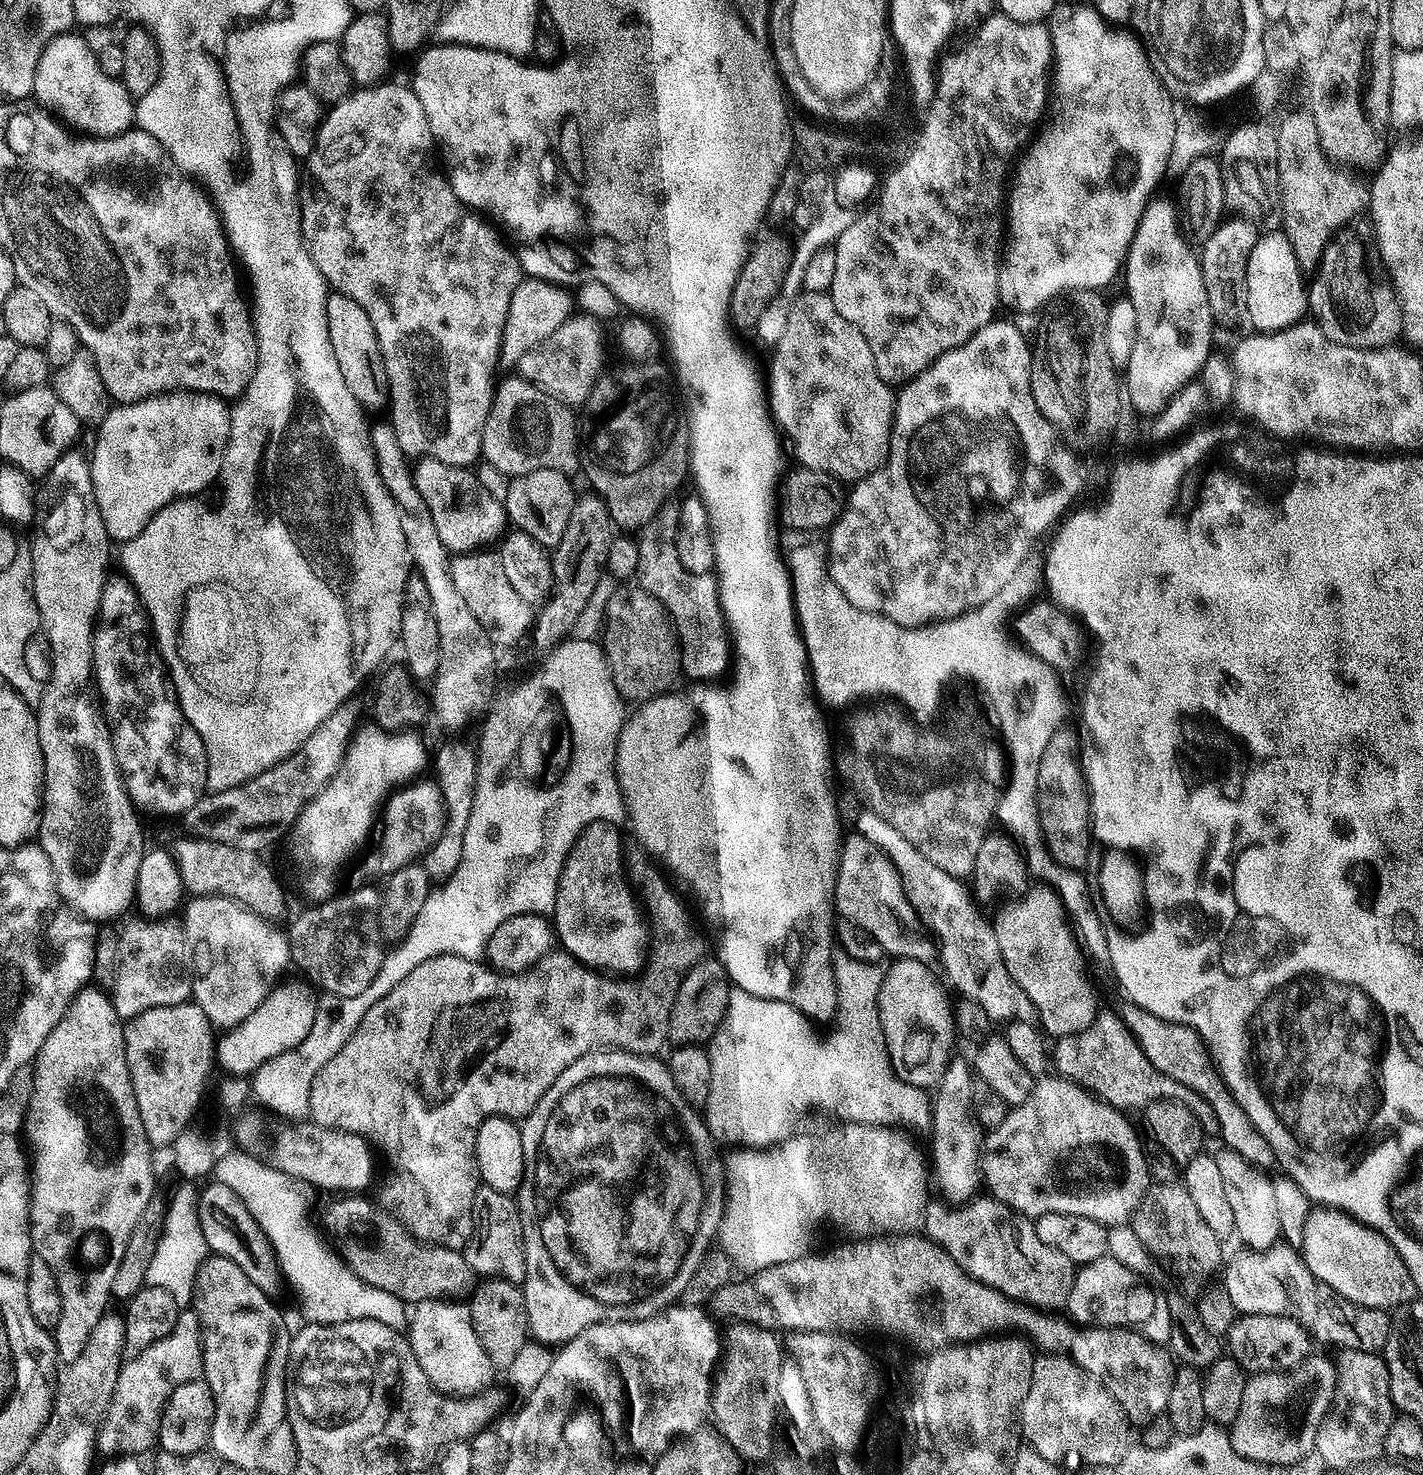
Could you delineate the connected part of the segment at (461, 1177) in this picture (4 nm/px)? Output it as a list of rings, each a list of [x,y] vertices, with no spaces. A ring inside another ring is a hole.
[[[637,850],[637,852],[632,853],[631,851],[626,858],[626,868],[630,873],[632,882],[642,895],[643,903],[646,905],[647,913],[650,915],[651,927],[654,929],[654,949],[651,951],[650,965],[646,970],[646,973],[648,972],[648,977],[646,977],[641,984],[630,984],[632,982],[627,979],[611,978],[609,975],[598,972],[594,968],[587,968],[585,964],[578,963],[569,952],[563,950],[553,950],[549,956],[539,960],[529,972],[510,972],[507,974],[501,974],[493,970],[487,963],[481,962],[480,960],[467,960],[461,956],[435,956],[426,962],[422,962],[422,966],[414,966],[414,970],[410,970],[410,974],[406,974],[406,978],[396,980],[395,983],[393,983],[393,988],[390,989],[385,996],[381,995],[377,998],[374,1002],[374,1006],[370,1006],[370,1010],[366,1010],[366,1018],[362,1018],[362,1022],[358,1022],[358,1030],[354,1030],[354,1034],[350,1034],[350,1042],[346,1042],[346,1046],[342,1046],[342,1050],[338,1050],[338,1054],[334,1054],[334,1058],[330,1058],[330,1062],[326,1062],[326,1066],[322,1066],[322,1070],[318,1070],[318,1074],[310,1086],[310,1106],[308,1107],[308,1110],[311,1119],[322,1125],[335,1126],[337,1129],[344,1129],[347,1132],[355,1132],[360,1136],[365,1136],[373,1145],[378,1146],[378,1144],[381,1144],[381,1146],[384,1147],[394,1159],[396,1159],[396,1164],[400,1167],[400,1172],[404,1176],[400,1176],[396,1180],[397,1185],[392,1190],[392,1205],[390,1205],[390,1208],[395,1216],[400,1219],[401,1223],[408,1228],[408,1231],[411,1232],[412,1235],[417,1236],[419,1240],[425,1241],[427,1244],[438,1244],[440,1247],[450,1247],[459,1250],[463,1249],[464,1245],[468,1243],[468,1239],[472,1233],[472,1207],[474,1206],[474,1198],[476,1197],[476,1191],[482,1187],[478,1162],[476,1161],[476,1139],[478,1138],[478,1126],[484,1121],[485,1116],[506,1116],[509,1118],[523,1118],[528,1116],[534,1110],[534,1106],[538,1106],[542,1094],[546,1094],[546,1090],[550,1090],[550,1086],[554,1086],[554,1082],[562,1074],[562,1070],[566,1070],[574,1062],[578,1062],[578,1058],[582,1058],[591,1052],[619,1050],[622,1052],[633,1052],[639,1056],[650,1056],[659,1053],[659,1048],[662,1047],[663,1044],[667,1045],[669,1043],[668,1027],[670,1026],[672,1007],[674,1006],[675,998],[678,994],[678,988],[682,986],[682,978],[686,978],[688,971],[690,971],[699,960],[705,959],[706,952],[704,952],[704,940],[700,937],[699,930],[692,925],[692,920],[688,917],[688,912],[684,909],[683,902],[672,893],[671,886],[660,877],[661,869],[653,863],[647,852]]]

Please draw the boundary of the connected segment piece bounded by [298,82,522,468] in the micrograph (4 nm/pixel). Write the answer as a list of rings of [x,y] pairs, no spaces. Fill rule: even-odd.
[[[388,83],[357,87],[323,113],[320,128],[316,132],[316,145],[306,158],[308,169],[305,172],[303,169],[302,183],[298,188],[300,229],[310,258],[314,258],[314,266],[318,266],[318,270],[328,281],[329,289],[354,298],[354,302],[358,302],[362,310],[370,314],[370,322],[374,322],[374,334],[378,334],[378,346],[382,346],[382,362],[386,362],[388,404],[392,408],[390,423],[394,434],[398,434],[398,446],[402,446],[402,450],[410,458],[429,456],[450,466],[466,468],[475,465],[482,456],[480,447],[484,423],[490,414],[494,397],[492,375],[498,369],[506,314],[510,310],[510,298],[514,298],[514,290],[518,290],[520,285],[522,269],[519,258],[506,243],[505,237],[483,215],[467,208],[458,194],[454,194],[447,175],[438,163],[436,139],[432,136],[430,122],[426,122],[426,110],[422,110],[422,102],[418,102],[418,94],[414,94],[407,83]]]

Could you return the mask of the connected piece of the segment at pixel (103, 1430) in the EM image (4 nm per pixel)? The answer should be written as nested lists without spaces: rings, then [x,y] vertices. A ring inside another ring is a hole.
[[[184,1310],[166,1338],[158,1338],[154,1346],[148,1346],[142,1354],[129,1359],[121,1367],[114,1398],[100,1426],[99,1451],[108,1452],[104,1454],[151,1453],[160,1438],[162,1414],[170,1394],[174,1394],[178,1386],[199,1380],[203,1375],[204,1343],[200,1315],[195,1310]]]

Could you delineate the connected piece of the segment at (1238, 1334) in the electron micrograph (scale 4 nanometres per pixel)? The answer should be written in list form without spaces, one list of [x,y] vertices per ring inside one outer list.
[[[1240,1316],[1226,1337],[1231,1359],[1237,1360],[1249,1374],[1266,1372],[1291,1373],[1313,1355],[1313,1337],[1299,1320],[1288,1316]]]

